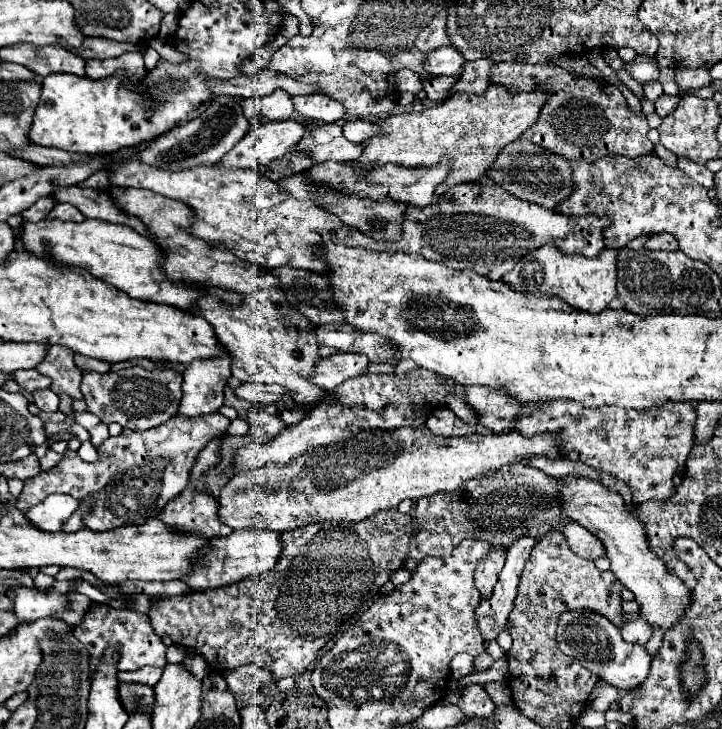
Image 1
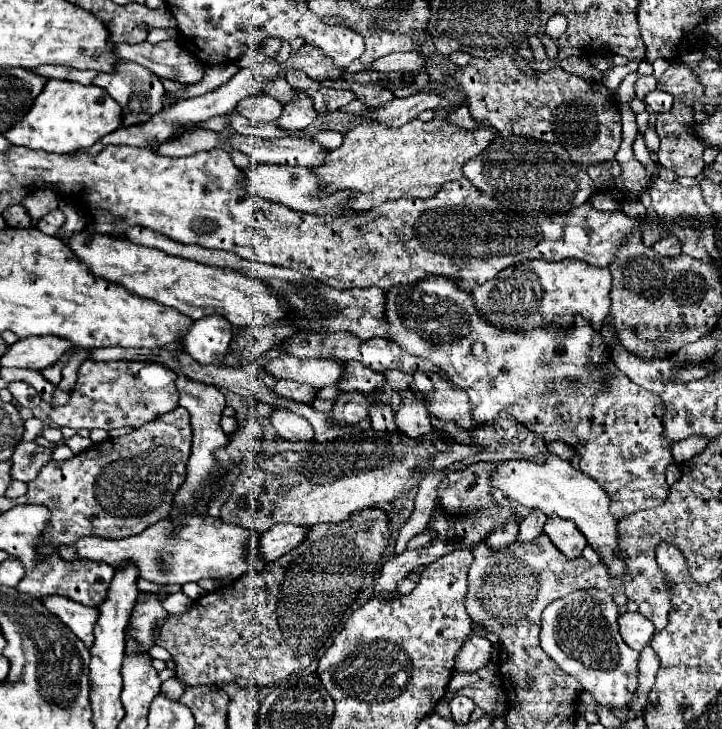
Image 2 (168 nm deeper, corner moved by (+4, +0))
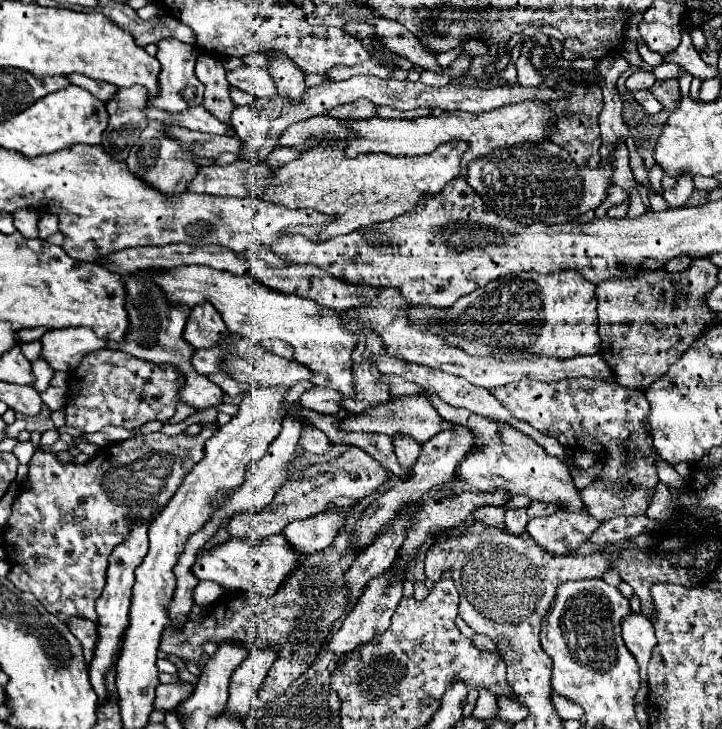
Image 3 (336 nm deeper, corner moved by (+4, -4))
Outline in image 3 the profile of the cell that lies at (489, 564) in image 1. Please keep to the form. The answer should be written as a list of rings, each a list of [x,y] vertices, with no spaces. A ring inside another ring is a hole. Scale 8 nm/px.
[[[528,504],[506,510],[506,520],[504,520],[504,522],[506,522],[508,532],[512,532],[512,534],[522,534],[522,532],[524,532],[524,528],[526,528],[526,524],[528,524],[528,514],[526,514],[526,510],[528,510]]]

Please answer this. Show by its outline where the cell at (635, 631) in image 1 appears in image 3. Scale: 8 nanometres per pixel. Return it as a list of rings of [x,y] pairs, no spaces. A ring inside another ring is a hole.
[[[630,612],[622,620],[622,638],[624,638],[626,648],[630,650],[630,654],[638,662],[641,682],[647,683],[647,668],[648,662],[650,662],[650,652],[656,646],[656,636],[654,636],[652,622],[642,612],[638,612],[638,614]]]

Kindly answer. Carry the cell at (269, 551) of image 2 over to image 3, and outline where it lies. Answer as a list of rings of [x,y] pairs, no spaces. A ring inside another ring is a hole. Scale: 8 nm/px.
[[[326,510],[316,516],[294,520],[286,530],[282,532],[286,540],[302,554],[312,554],[318,550],[324,550],[332,544],[332,540],[340,534],[344,528],[346,514],[340,510]]]

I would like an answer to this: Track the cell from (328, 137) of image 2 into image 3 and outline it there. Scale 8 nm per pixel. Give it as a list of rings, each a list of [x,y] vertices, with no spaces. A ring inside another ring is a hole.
[[[278,146],[278,148],[274,148],[274,150],[270,152],[270,156],[268,156],[268,160],[266,160],[266,166],[268,166],[270,170],[276,170],[276,168],[292,162],[294,158],[298,158],[298,154],[300,154],[300,152],[298,152],[296,148],[282,148],[282,146]]]

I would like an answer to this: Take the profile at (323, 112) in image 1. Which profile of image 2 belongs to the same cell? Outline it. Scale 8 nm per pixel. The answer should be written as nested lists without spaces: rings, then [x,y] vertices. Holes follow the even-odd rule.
[[[276,78],[274,82],[270,82],[270,86],[266,86],[264,92],[270,94],[270,96],[274,96],[274,98],[276,98],[278,102],[282,102],[282,104],[288,104],[288,102],[292,102],[294,98],[298,98],[296,90],[290,88],[290,84],[288,84],[284,78]]]

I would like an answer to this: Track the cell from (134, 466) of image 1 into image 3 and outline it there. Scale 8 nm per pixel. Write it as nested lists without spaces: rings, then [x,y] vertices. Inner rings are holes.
[[[204,424],[198,436],[166,436],[162,432],[134,436],[130,440],[98,448],[86,464],[60,462],[54,452],[38,450],[28,462],[28,478],[18,488],[18,496],[12,502],[12,514],[4,528],[4,552],[10,564],[8,580],[20,590],[32,592],[60,622],[68,622],[72,616],[78,616],[98,624],[94,604],[106,584],[110,552],[126,540],[132,518],[152,518],[166,506],[182,484],[182,478],[204,458],[204,442],[216,430],[216,424]]]

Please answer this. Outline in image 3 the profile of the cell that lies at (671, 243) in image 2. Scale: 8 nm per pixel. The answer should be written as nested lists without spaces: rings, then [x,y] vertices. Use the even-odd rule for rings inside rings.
[[[682,256],[682,258],[674,258],[674,260],[670,260],[670,262],[664,262],[664,268],[666,268],[668,272],[684,272],[686,266],[690,266],[690,264],[692,264],[692,260],[686,258],[686,256]]]

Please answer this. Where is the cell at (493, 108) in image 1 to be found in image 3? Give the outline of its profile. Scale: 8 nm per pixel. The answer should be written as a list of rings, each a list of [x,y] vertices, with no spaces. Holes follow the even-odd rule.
[[[448,142],[438,146],[432,154],[414,158],[394,158],[388,154],[358,154],[356,158],[346,158],[340,144],[318,144],[302,152],[294,162],[274,170],[268,178],[256,180],[250,194],[278,206],[314,208],[334,216],[334,224],[300,232],[310,240],[326,240],[374,222],[392,220],[406,210],[412,210],[422,196],[442,190],[446,182],[460,176],[460,158],[464,150],[466,142]]]

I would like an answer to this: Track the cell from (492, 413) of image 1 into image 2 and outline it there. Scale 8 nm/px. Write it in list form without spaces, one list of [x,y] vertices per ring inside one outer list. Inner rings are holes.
[[[442,380],[434,384],[426,406],[432,416],[438,416],[448,422],[456,422],[458,426],[462,426],[466,430],[474,430],[474,428],[482,426],[472,414],[472,406],[470,406],[470,398],[468,398],[466,390],[454,388],[454,386],[444,388]]]

